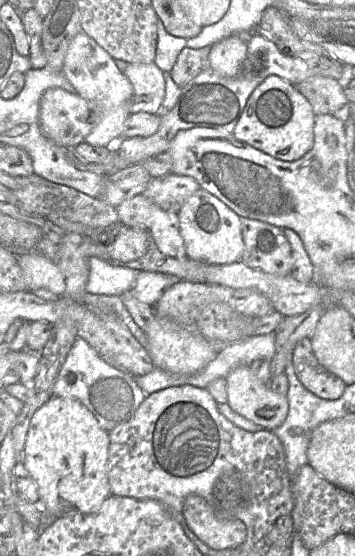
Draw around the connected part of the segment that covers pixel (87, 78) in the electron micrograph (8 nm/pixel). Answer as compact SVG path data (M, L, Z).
M81 31L68 45L62 72L79 96L94 102L102 111L101 121L84 142L92 146L115 146L121 139L126 120L131 115L129 101L134 93L132 84L118 70L115 60L94 39Z

